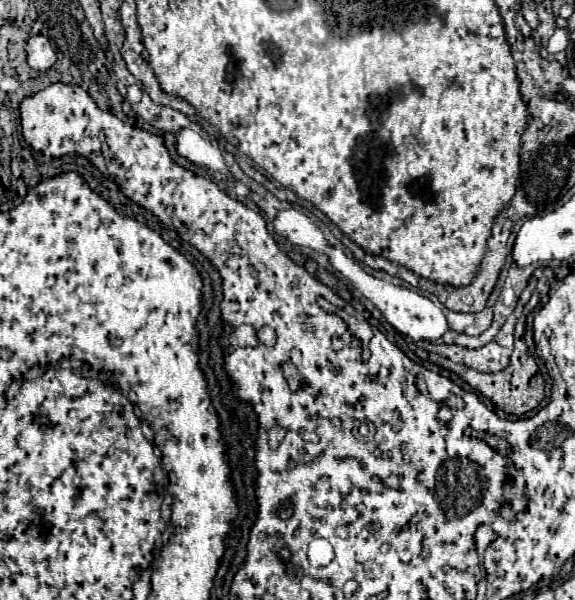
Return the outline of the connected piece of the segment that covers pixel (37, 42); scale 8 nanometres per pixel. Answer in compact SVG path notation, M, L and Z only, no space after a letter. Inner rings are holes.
M44 35L32 37L26 45L26 51L28 51L28 65L32 69L46 71L56 63L56 51L52 49L48 37L44 37Z

